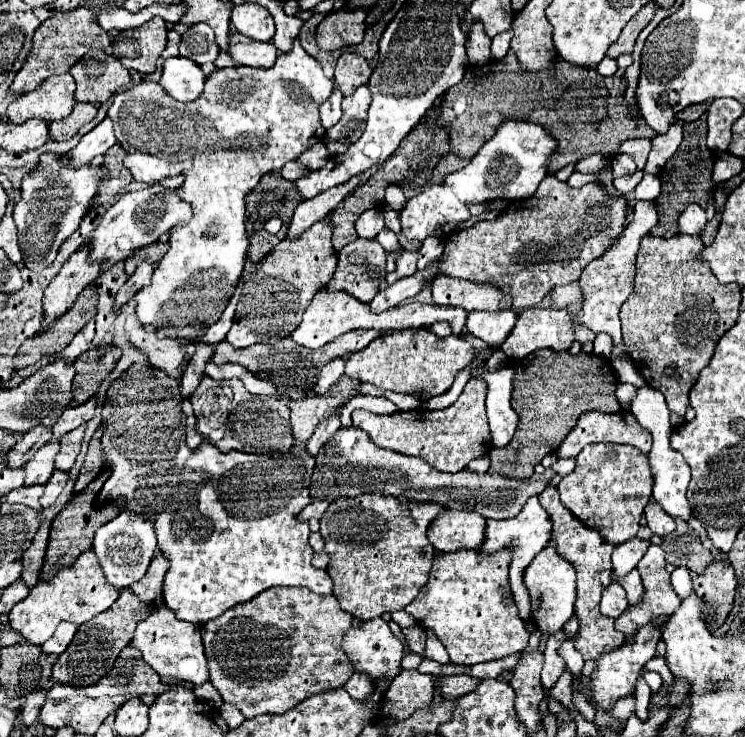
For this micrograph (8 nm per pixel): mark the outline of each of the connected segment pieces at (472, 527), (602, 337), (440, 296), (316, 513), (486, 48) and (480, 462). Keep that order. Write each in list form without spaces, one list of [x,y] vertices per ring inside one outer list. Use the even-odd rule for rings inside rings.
[[[443,511],[433,519],[427,533],[431,545],[439,553],[465,549],[481,549],[485,537],[485,517],[473,511]]]
[[[599,333],[599,335],[595,337],[593,345],[595,345],[595,349],[593,349],[595,355],[599,355],[599,357],[611,357],[611,347],[613,347],[611,335],[607,335],[607,333]]]
[[[439,275],[433,281],[433,303],[435,305],[455,305],[461,309],[485,309],[497,311],[511,307],[511,297],[501,293],[493,285],[477,285],[465,279],[453,279],[449,275]]]
[[[313,501],[311,505],[307,505],[307,507],[299,513],[299,521],[309,521],[311,517],[321,519],[323,513],[327,511],[327,505],[331,505],[331,501]]]
[[[473,23],[467,35],[467,57],[471,65],[487,65],[491,61],[491,39],[483,31],[483,23]]]
[[[483,455],[483,457],[479,457],[479,459],[473,459],[473,461],[467,465],[467,469],[473,471],[473,473],[487,473],[489,465],[491,465],[489,455]]]

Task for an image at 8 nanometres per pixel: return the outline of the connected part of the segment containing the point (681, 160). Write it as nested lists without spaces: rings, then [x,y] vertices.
[[[701,115],[701,119],[683,123],[683,143],[675,151],[675,155],[665,163],[661,169],[661,195],[655,199],[657,213],[659,213],[659,223],[651,229],[651,235],[657,237],[673,237],[679,233],[679,213],[691,203],[697,203],[701,207],[707,205],[707,197],[713,193],[713,183],[711,183],[711,173],[713,173],[713,163],[715,163],[715,153],[705,145],[705,133],[707,133],[707,117]]]

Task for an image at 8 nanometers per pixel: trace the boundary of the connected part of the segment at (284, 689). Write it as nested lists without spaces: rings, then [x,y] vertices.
[[[307,587],[267,589],[249,603],[237,605],[201,627],[211,683],[221,693],[223,701],[233,703],[247,719],[261,713],[285,713],[303,699],[343,687],[349,681],[353,671],[341,651],[341,641],[349,627],[351,615],[339,607],[339,601],[333,595],[315,595]]]

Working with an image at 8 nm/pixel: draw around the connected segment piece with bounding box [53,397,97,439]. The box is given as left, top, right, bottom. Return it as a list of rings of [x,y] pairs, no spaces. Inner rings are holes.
[[[97,397],[89,399],[89,401],[83,403],[83,405],[69,407],[69,409],[57,419],[57,423],[53,425],[55,439],[59,439],[59,437],[65,435],[67,431],[73,431],[75,427],[79,427],[79,425],[87,423],[89,419],[93,419],[93,415],[95,415],[95,407],[97,407]]]

